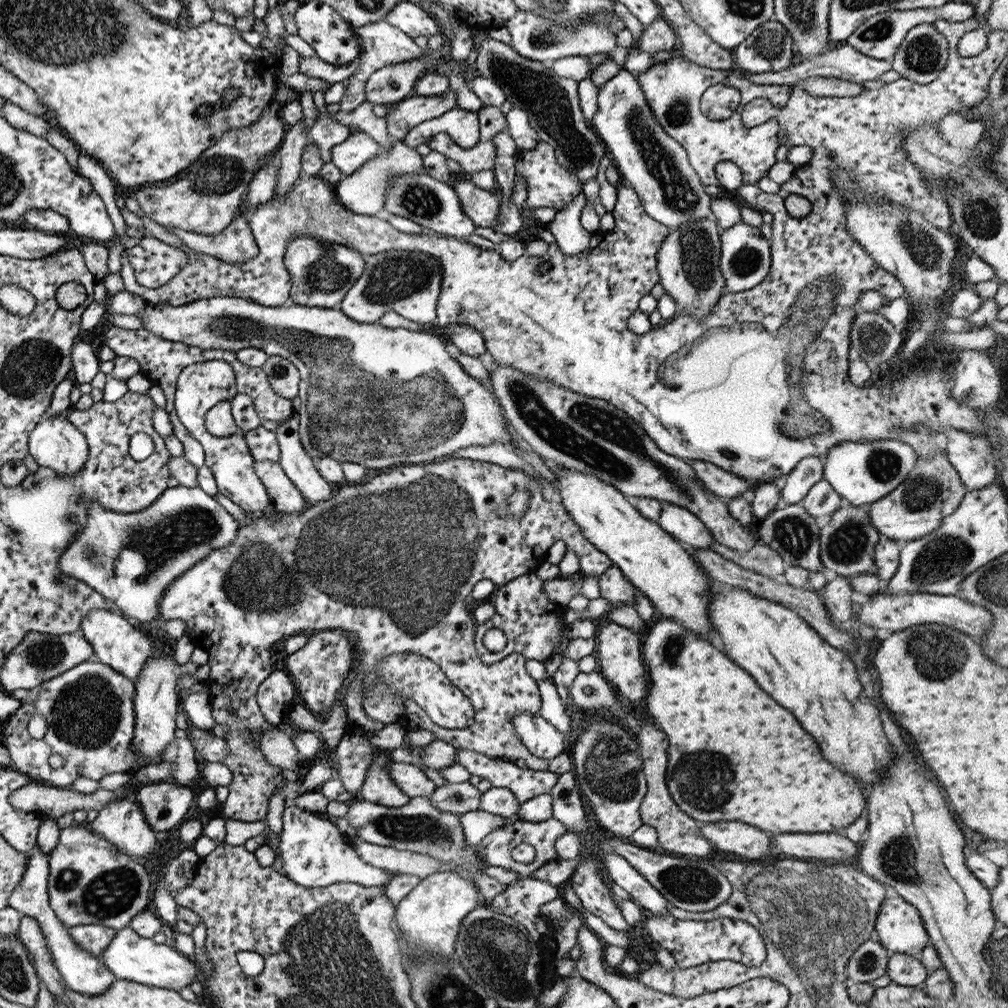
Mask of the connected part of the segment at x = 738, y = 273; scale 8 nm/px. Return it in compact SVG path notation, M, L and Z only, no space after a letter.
M739 222L719 235L719 270L725 279L724 291L727 293L743 292L753 288L767 276L770 266L769 243L759 228L751 228Z

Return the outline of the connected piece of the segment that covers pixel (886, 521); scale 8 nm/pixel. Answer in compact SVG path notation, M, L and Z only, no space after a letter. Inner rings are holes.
M937 451L931 459L917 455L909 475L889 494L870 504L869 522L879 534L891 540L917 540L933 532L941 524L941 518L949 516L959 506L966 491L957 471L947 461L945 451Z

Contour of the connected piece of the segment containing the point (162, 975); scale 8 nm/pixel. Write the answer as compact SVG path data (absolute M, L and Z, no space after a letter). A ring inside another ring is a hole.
M129 926L115 931L115 936L98 958L116 979L129 980L147 987L165 988L174 994L185 986L189 987L193 980L200 980L201 972L191 958L177 952L173 946L155 944L151 938L141 938Z

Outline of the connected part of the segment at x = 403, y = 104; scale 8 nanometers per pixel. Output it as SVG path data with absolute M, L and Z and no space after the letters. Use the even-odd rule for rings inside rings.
M449 88L441 96L412 95L399 101L393 111L384 116L386 132L394 140L403 140L407 131L421 122L437 118L443 112L456 107L453 93Z

